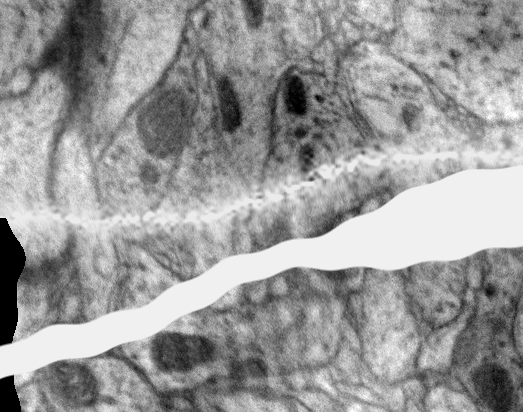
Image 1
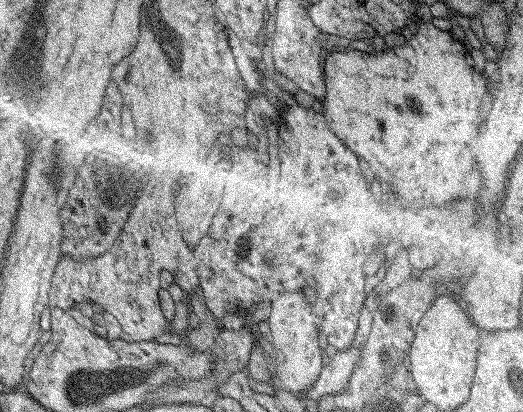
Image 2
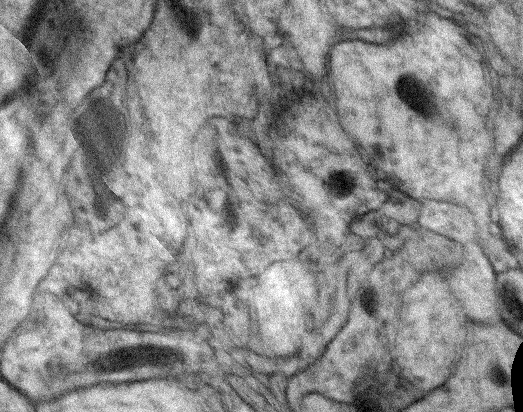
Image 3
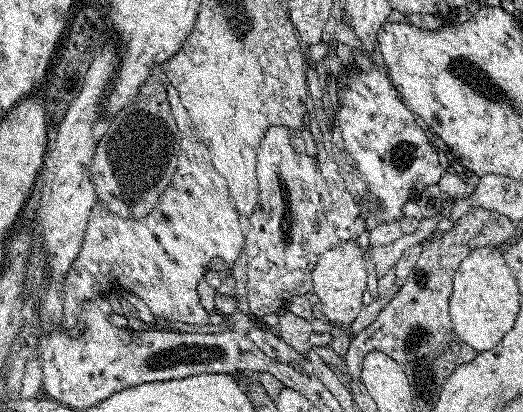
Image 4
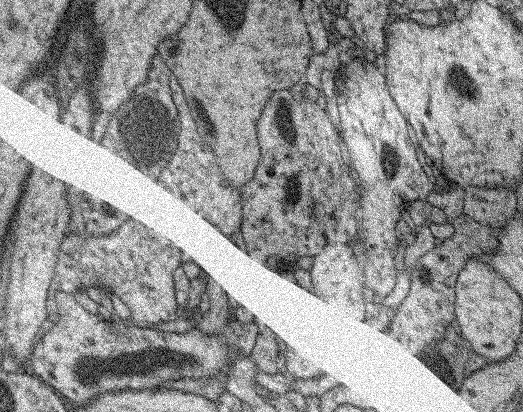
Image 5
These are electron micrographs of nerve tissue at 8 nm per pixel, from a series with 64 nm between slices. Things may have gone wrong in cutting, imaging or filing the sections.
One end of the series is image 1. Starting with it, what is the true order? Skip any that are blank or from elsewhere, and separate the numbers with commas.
1, 2, 5, 3, 4

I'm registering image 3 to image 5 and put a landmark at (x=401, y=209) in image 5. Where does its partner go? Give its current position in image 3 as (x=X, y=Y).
(x=348, y=223)

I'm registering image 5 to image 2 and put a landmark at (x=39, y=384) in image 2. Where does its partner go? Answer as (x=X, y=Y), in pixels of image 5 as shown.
(x=43, y=364)

